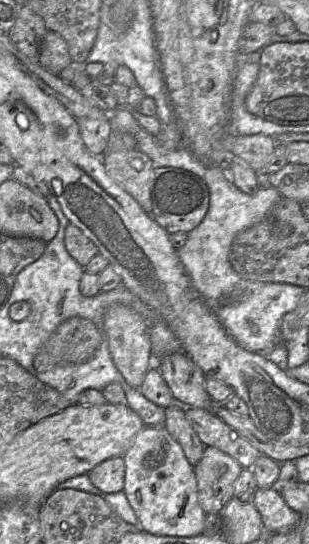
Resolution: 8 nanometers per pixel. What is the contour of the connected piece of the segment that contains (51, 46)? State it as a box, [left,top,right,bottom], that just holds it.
[39,31,71,75]

